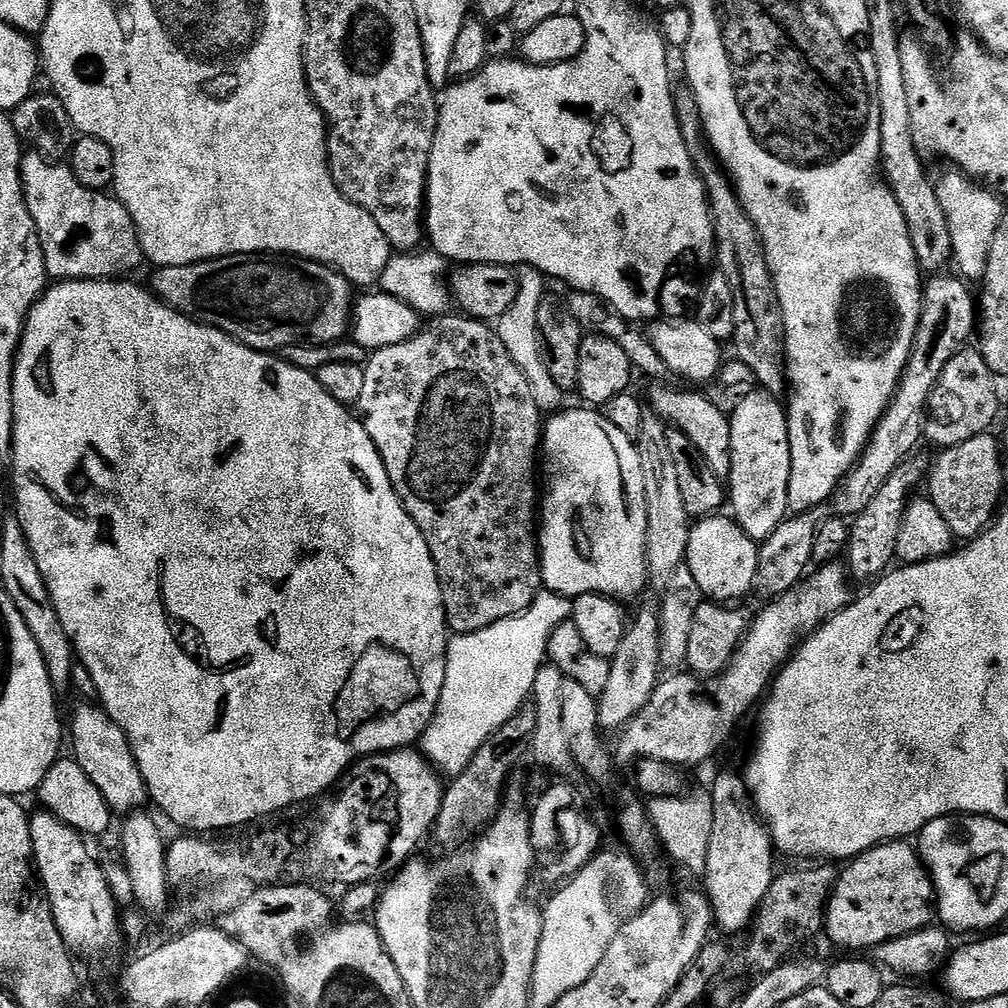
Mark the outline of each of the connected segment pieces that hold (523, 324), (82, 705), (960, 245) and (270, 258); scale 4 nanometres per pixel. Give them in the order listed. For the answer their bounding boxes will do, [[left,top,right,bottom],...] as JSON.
[[496,264,566,416],[70,702,150,814],[936,170,1006,281],[151,254,354,354]]

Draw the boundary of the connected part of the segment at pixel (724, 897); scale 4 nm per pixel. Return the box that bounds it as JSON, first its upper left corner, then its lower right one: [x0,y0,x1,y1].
[702,771,777,932]

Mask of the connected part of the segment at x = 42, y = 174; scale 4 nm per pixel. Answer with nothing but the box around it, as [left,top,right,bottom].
[20,151,142,281]

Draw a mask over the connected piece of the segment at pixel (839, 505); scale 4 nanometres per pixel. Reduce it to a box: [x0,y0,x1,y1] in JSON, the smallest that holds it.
[755,275,978,598]

